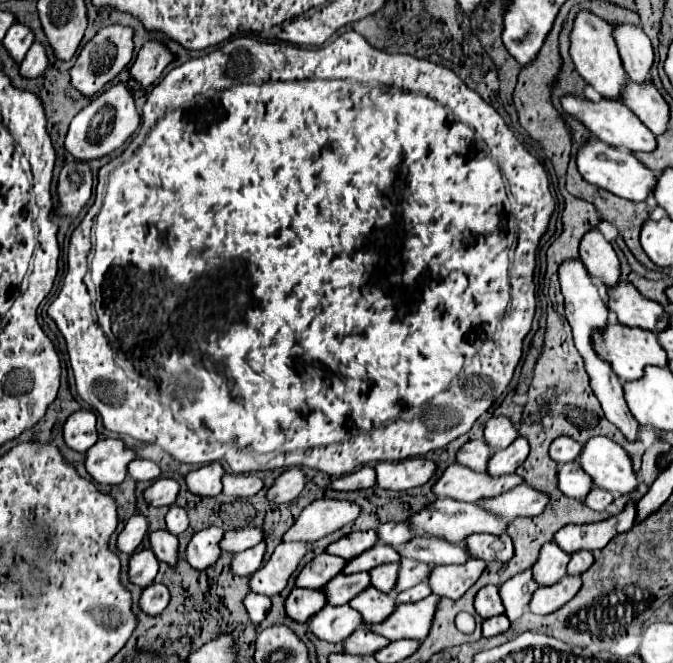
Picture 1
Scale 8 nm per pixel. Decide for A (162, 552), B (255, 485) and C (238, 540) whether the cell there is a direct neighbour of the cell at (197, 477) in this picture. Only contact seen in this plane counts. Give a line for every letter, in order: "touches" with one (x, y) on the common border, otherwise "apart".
A: apart
B: touches (221, 483)
C: apart

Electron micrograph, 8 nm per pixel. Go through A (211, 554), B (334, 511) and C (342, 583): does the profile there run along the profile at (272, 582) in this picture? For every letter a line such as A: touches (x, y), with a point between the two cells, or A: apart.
A: apart
B: touches (296, 541)
C: apart

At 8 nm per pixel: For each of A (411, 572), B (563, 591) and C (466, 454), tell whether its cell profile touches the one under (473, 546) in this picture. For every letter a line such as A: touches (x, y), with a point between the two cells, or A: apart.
A: apart
B: apart
C: apart

